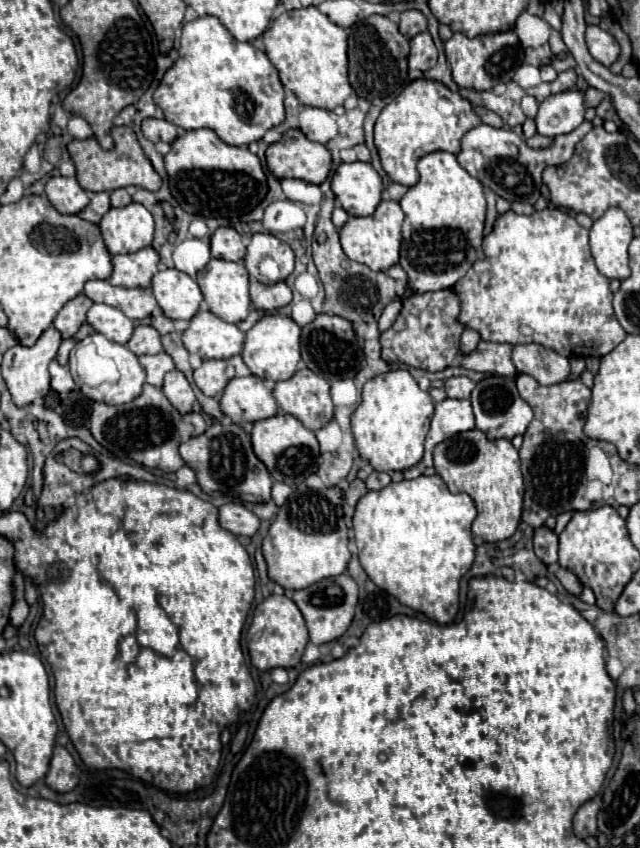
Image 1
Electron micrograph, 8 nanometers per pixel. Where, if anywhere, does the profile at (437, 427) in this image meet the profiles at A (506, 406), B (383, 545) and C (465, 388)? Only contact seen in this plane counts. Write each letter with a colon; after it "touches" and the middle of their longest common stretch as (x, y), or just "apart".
A: touches (473, 413)
B: touches (413, 478)
C: touches (458, 398)

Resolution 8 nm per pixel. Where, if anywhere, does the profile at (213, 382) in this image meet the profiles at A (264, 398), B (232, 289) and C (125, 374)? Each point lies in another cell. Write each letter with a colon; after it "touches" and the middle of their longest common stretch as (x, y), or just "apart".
A: touches (224, 385)
B: apart
C: apart

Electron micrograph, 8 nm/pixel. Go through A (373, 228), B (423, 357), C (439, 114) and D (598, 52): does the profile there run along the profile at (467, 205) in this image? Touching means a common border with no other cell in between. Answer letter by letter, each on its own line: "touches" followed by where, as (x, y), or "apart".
A: touches (401, 230)
B: touches (408, 297)
C: touches (423, 156)
D: apart

